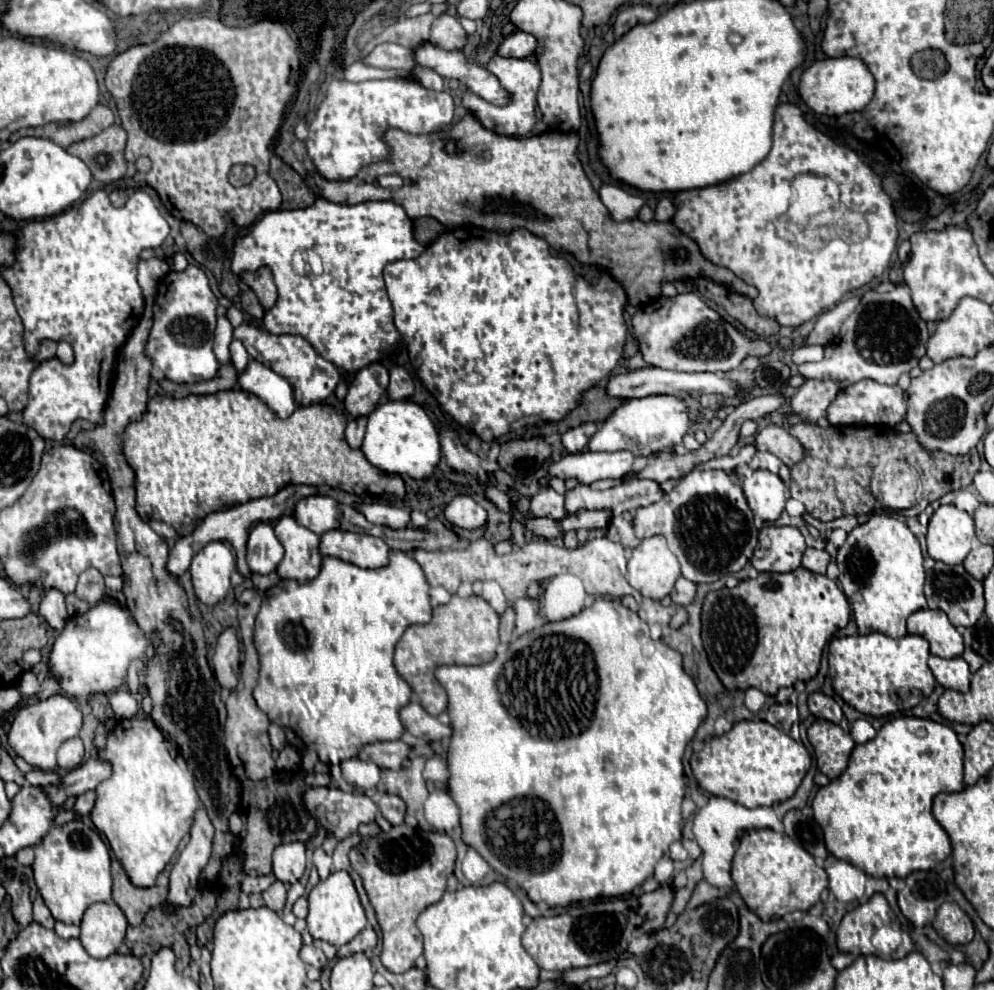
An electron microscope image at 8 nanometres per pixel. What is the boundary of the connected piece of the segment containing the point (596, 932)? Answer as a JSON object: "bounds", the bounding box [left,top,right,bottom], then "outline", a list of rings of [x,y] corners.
{"bounds":[522,886,674,972],"outline":[[[660,886],[654,892],[630,898],[584,902],[576,906],[572,912],[560,916],[534,918],[522,936],[522,946],[544,970],[566,972],[570,968],[608,962],[618,958],[618,954],[624,952],[628,944],[634,938],[642,936],[646,930],[652,932],[660,930],[672,908],[672,902],[674,902],[672,886]]]}

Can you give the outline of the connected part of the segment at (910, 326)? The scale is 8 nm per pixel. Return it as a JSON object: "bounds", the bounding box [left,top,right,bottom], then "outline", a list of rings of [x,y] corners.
{"bounds":[798,282,928,386],"outline":[[[898,282],[890,292],[870,288],[860,300],[856,310],[842,322],[838,336],[824,346],[824,358],[798,366],[804,378],[830,378],[842,386],[864,378],[880,384],[896,384],[900,374],[918,366],[918,360],[926,354],[928,328],[912,304],[908,286]]]}

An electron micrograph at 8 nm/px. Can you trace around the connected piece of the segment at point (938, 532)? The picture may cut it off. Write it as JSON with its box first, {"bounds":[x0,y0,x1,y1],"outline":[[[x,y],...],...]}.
{"bounds":[928,506,974,564],"outline":[[[940,506],[928,524],[928,554],[944,564],[962,564],[972,548],[974,520],[956,506]]]}

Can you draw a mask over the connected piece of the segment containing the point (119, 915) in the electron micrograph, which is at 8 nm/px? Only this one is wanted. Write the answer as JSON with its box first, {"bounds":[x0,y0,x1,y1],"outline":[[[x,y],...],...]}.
{"bounds":[80,902,126,958],"outline":[[[116,902],[92,904],[80,922],[80,942],[94,958],[108,958],[126,936],[126,916]]]}

